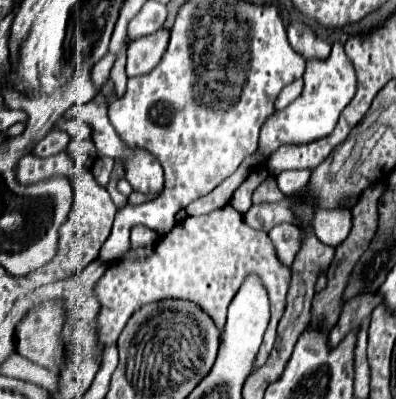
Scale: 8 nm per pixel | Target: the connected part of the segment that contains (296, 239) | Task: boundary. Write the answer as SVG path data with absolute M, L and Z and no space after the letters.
M279 224L269 232L269 237L273 240L277 258L281 260L281 264L291 266L297 250L299 250L299 244L301 244L299 228L293 228L289 224Z

